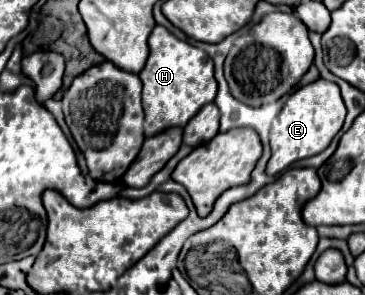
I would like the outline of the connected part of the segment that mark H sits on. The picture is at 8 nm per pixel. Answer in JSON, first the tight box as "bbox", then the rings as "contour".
{"bbox":[140,25,216,137],"contour":[[[156,25],[148,37],[150,57],[140,71],[142,79],[142,105],[146,113],[144,133],[152,137],[170,127],[184,127],[206,103],[216,97],[216,79],[212,59],[194,45],[176,39],[162,25]]]}

